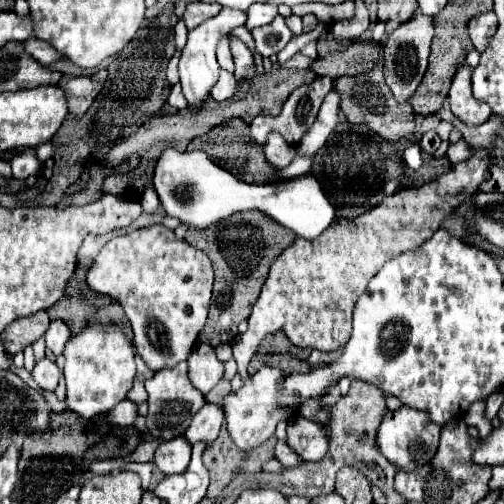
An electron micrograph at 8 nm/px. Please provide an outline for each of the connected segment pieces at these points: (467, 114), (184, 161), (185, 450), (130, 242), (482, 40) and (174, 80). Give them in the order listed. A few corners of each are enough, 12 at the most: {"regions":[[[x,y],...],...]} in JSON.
{"regions":[[[459,66],[451,90],[451,112],[465,124],[489,120],[491,106],[471,94],[471,70]],[[165,148],[153,186],[189,228],[261,210],[313,240],[335,220],[313,174],[247,184]],[[183,436],[161,442],[153,462],[163,474],[189,466],[191,446]],[[155,224],[109,240],[87,284],[123,306],[153,372],[187,360],[213,266]],[[495,12],[469,20],[469,38],[477,52],[497,30]],[[181,50],[175,52],[167,66],[167,80],[179,82],[178,63]]]}

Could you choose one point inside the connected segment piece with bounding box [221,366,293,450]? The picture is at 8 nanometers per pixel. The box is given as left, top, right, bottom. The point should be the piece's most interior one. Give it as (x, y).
(250, 413)

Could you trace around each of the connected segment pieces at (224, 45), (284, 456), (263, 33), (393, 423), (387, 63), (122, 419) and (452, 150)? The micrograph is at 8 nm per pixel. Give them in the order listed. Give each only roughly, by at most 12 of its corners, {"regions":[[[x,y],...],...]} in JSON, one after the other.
{"regions":[[[223,36],[217,44],[217,60],[223,70],[233,72],[229,38]],[[277,442],[275,458],[283,466],[303,462],[285,442]],[[285,18],[253,28],[257,52],[265,58],[281,52],[293,36]],[[409,406],[385,414],[375,442],[409,472],[433,458],[441,426]],[[415,12],[383,44],[385,82],[407,102],[423,80],[435,34]],[[131,400],[119,404],[107,414],[113,426],[131,426],[137,412]],[[465,140],[451,144],[447,158],[451,164],[469,158],[469,144]]]}

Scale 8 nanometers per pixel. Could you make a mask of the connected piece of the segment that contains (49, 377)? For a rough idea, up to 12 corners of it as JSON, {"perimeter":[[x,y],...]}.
{"perimeter":[[43,358],[33,368],[33,378],[43,390],[53,392],[61,370]]}

